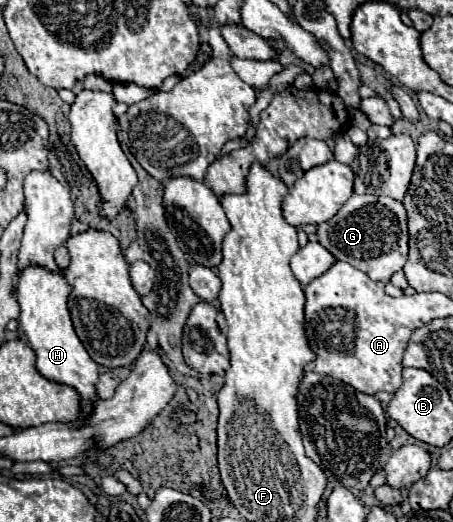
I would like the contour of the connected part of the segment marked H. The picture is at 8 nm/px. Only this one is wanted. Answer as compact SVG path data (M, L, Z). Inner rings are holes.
M29 266L21 272L17 284L17 302L21 308L19 314L19 328L23 330L29 346L37 354L37 370L43 378L65 384L77 390L79 394L79 416L77 420L87 420L93 414L93 406L97 400L97 380L99 380L99 366L89 358L87 350L81 346L77 338L69 310L67 310L67 296L71 286L65 282L61 274L49 274L49 270L37 270L37 266Z

